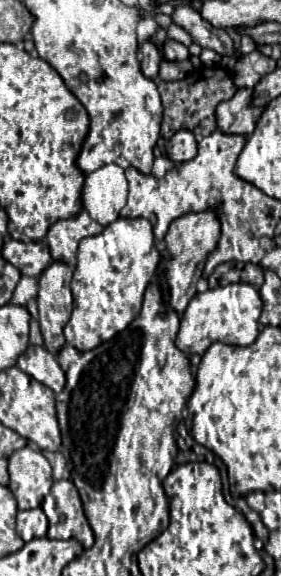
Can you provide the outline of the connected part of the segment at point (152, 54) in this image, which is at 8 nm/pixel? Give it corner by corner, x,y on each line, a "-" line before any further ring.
143,40
141,46
141,70
147,78
157,78
159,72
159,50
151,40

